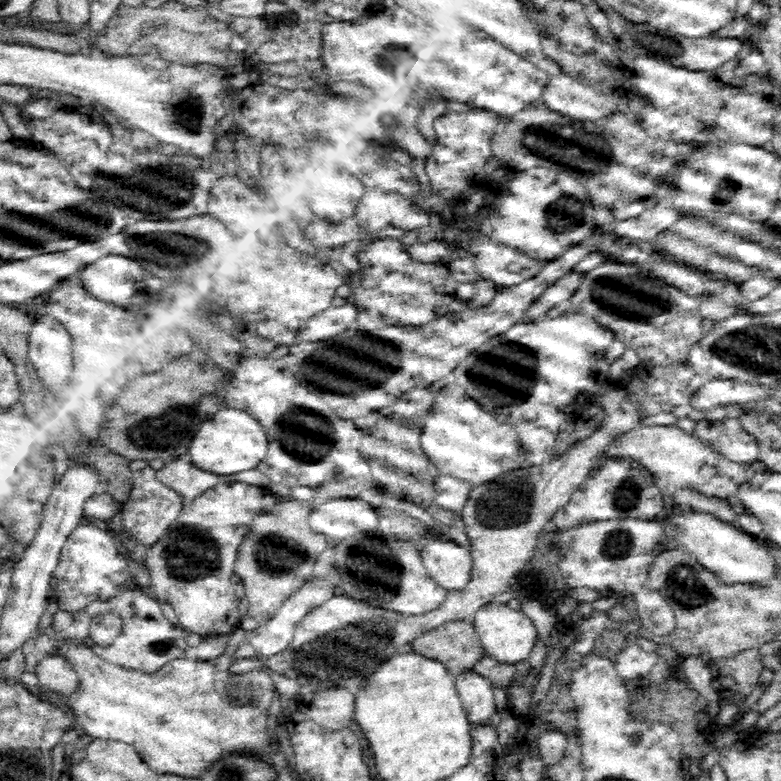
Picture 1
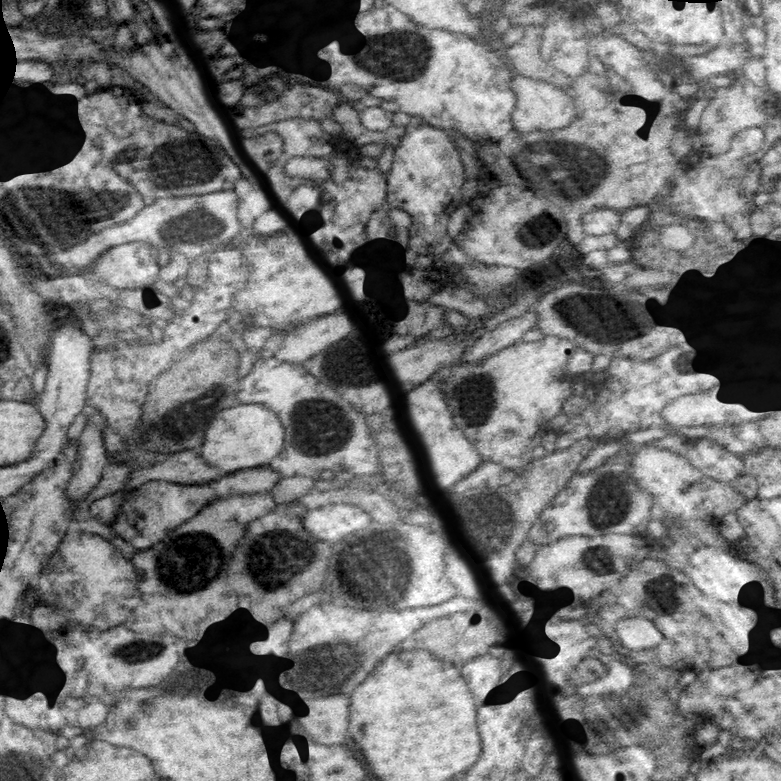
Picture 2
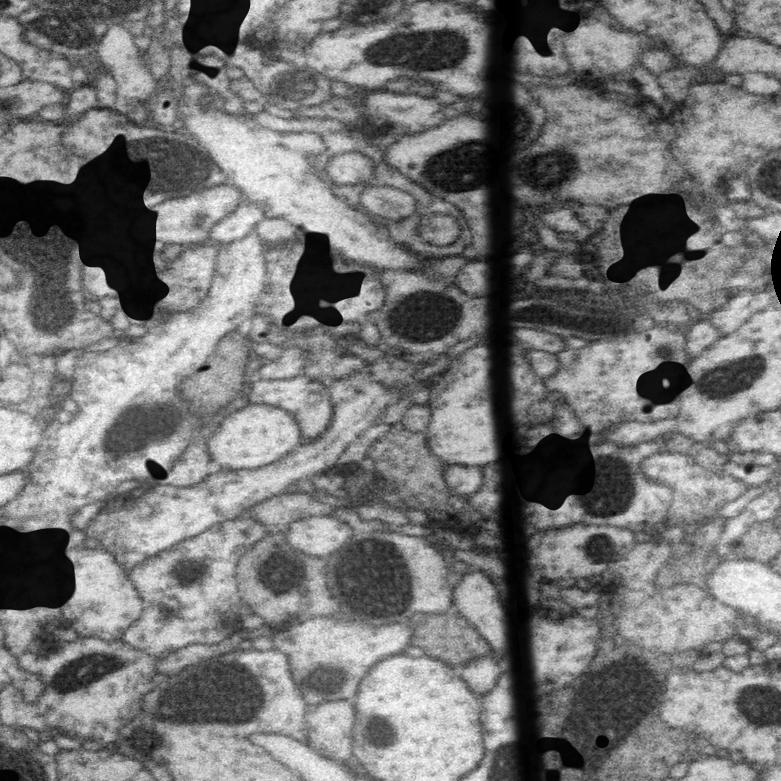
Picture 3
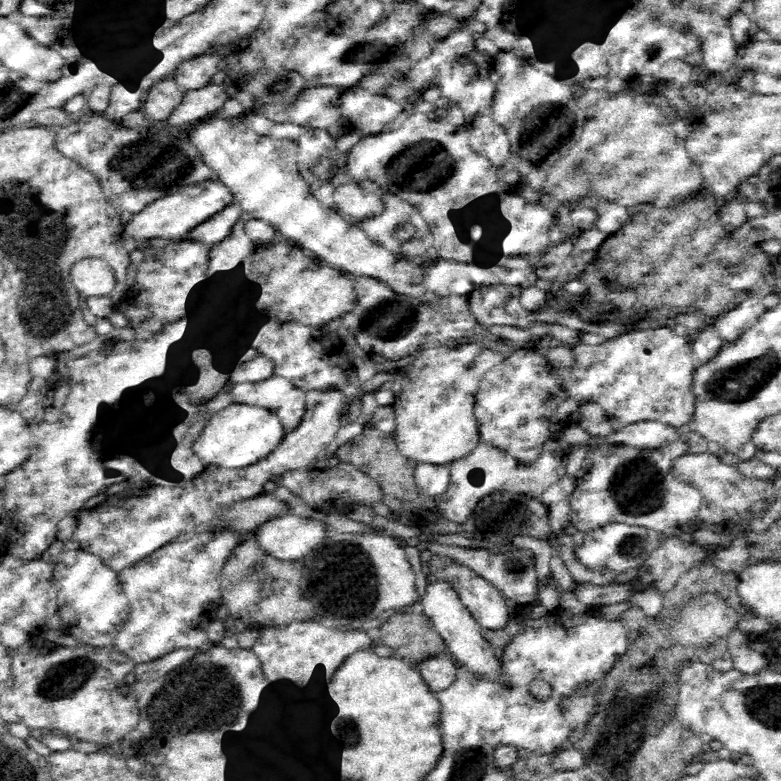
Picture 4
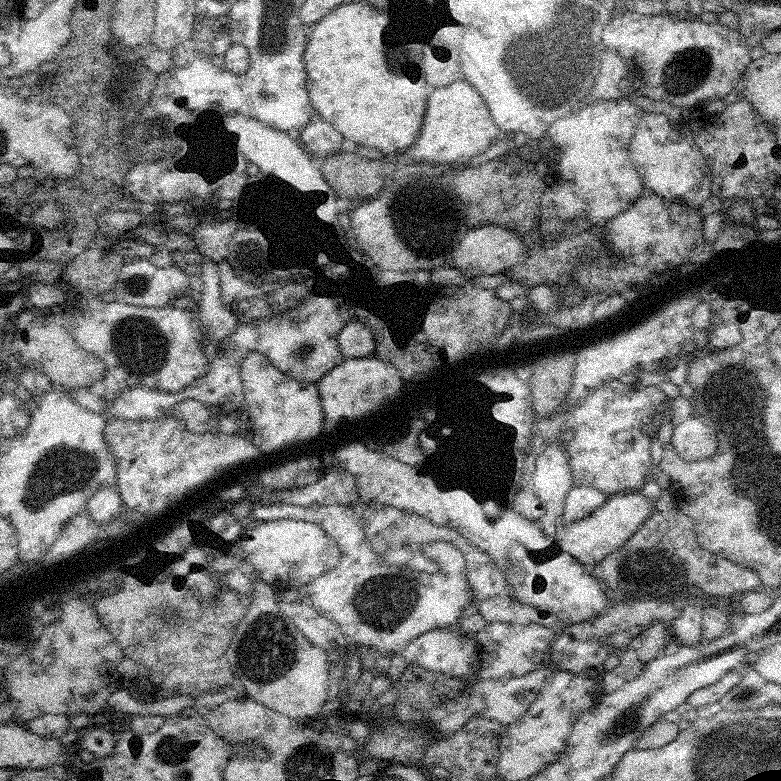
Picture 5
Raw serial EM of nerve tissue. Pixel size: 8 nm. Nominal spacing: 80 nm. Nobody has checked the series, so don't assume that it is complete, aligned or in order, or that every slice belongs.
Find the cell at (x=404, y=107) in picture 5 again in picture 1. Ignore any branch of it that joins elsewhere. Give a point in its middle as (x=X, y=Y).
(x=415, y=719)

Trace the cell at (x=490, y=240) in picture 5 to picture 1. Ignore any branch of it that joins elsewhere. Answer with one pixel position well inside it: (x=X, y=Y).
(x=349, y=517)

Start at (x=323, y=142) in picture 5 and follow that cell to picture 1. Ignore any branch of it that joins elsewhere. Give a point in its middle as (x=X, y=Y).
(x=477, y=695)

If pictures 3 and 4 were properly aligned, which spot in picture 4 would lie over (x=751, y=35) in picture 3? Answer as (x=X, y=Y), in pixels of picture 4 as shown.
(x=767, y=35)

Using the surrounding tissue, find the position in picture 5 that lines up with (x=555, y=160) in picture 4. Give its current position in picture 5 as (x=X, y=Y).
(x=251, y=623)

